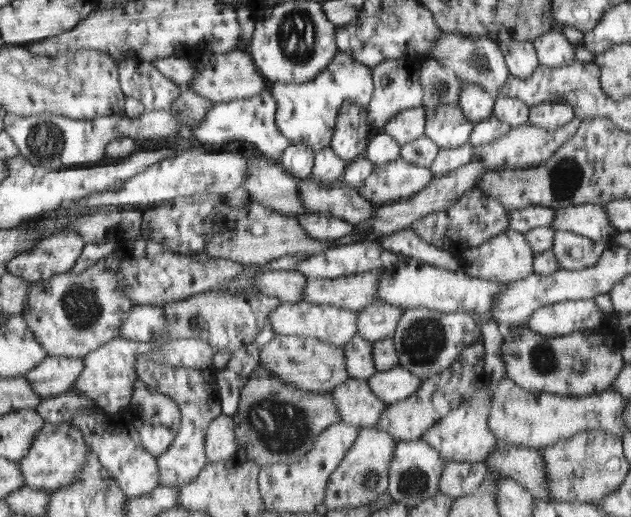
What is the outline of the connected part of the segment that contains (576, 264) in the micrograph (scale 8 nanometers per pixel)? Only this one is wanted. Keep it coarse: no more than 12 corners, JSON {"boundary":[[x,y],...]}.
{"boundary":[[560,229],[551,251],[560,269],[594,266],[607,243]]}

